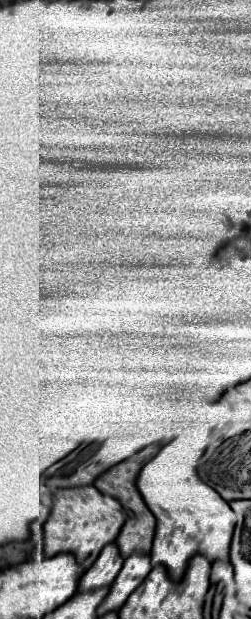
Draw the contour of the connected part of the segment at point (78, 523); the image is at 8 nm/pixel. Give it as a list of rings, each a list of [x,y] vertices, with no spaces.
[[[95,485],[85,487],[73,487],[73,489],[57,489],[53,495],[53,509],[45,523],[45,555],[53,557],[63,551],[69,551],[77,555],[77,561],[83,565],[83,569],[89,569],[101,549],[115,541],[121,527],[125,523],[125,511],[121,503],[101,493]]]

